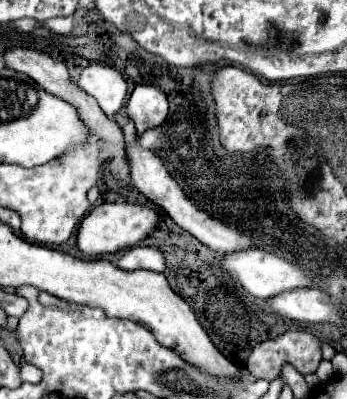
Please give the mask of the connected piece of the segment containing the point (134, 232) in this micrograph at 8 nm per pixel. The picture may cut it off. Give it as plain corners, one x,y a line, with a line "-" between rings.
102,203
96,209
92,209
76,235
76,247
86,255
104,255
104,253
118,253
126,247
136,245
144,237
148,237
158,225
158,213
150,209
148,205
136,205
136,203

